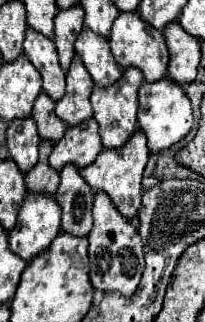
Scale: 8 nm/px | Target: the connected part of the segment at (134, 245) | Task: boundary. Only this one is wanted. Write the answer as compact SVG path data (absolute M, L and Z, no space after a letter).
M95 194L95 206L93 206L93 228L87 236L89 240L89 280L91 286L103 292L119 292L125 298L131 298L133 292L139 286L143 268L145 268L145 258L143 258L143 242L137 232L137 228L125 220L105 196Z

